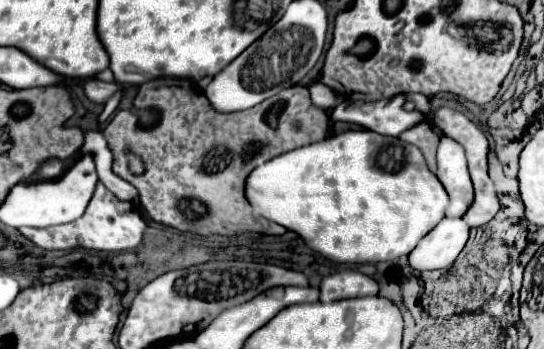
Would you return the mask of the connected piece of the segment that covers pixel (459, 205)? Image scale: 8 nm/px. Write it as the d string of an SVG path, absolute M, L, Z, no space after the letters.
M442 136L436 158L438 158L436 174L442 178L442 184L450 196L446 216L464 216L474 202L474 188L468 174L464 148L458 142Z

